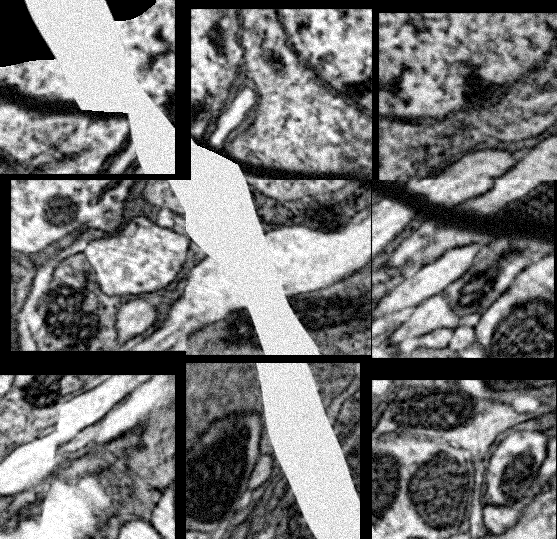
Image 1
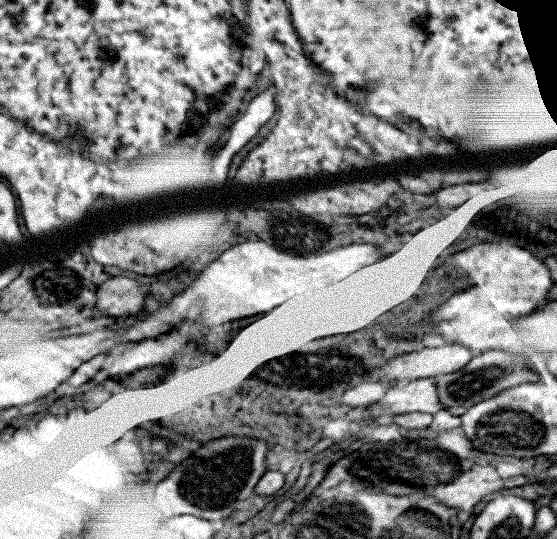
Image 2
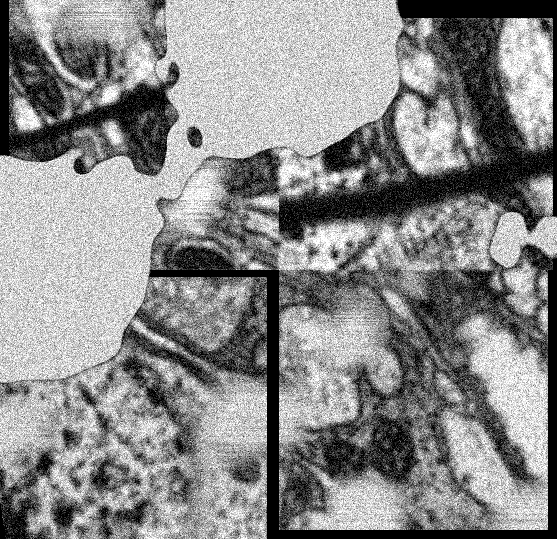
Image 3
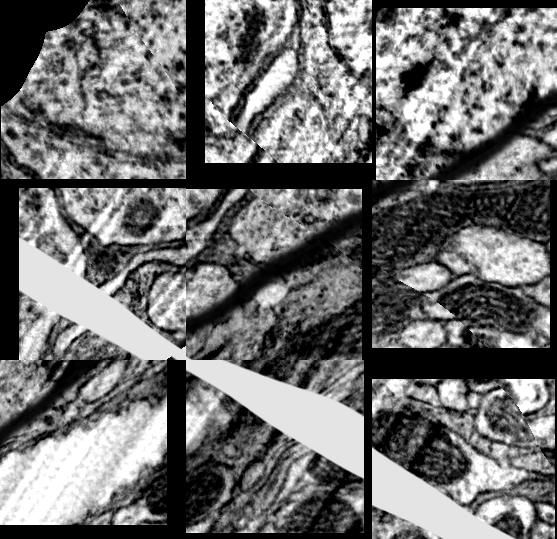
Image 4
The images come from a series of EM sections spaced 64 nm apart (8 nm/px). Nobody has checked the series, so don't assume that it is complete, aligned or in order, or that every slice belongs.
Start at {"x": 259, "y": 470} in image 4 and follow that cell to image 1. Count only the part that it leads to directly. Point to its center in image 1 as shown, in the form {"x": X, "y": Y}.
{"x": 262, "y": 471}

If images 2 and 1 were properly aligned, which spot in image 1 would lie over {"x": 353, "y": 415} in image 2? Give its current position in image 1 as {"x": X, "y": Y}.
{"x": 388, "y": 341}

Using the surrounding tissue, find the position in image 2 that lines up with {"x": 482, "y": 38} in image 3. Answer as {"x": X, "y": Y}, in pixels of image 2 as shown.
{"x": 533, "y": 232}

